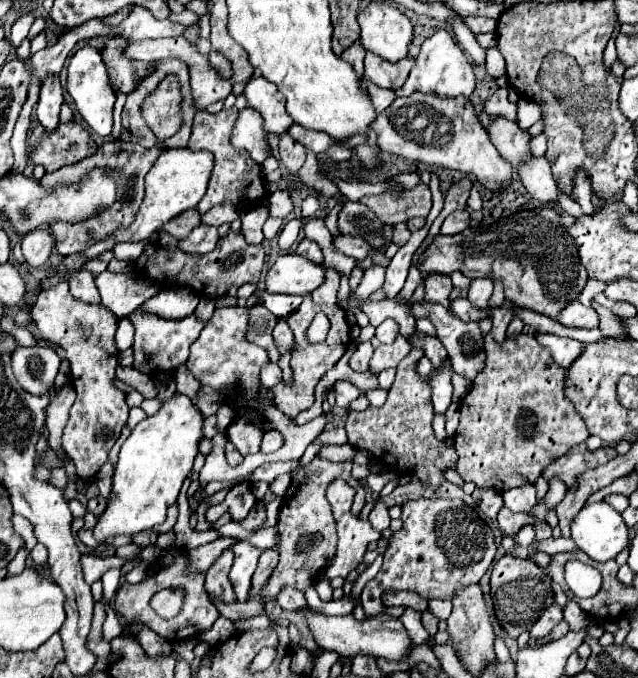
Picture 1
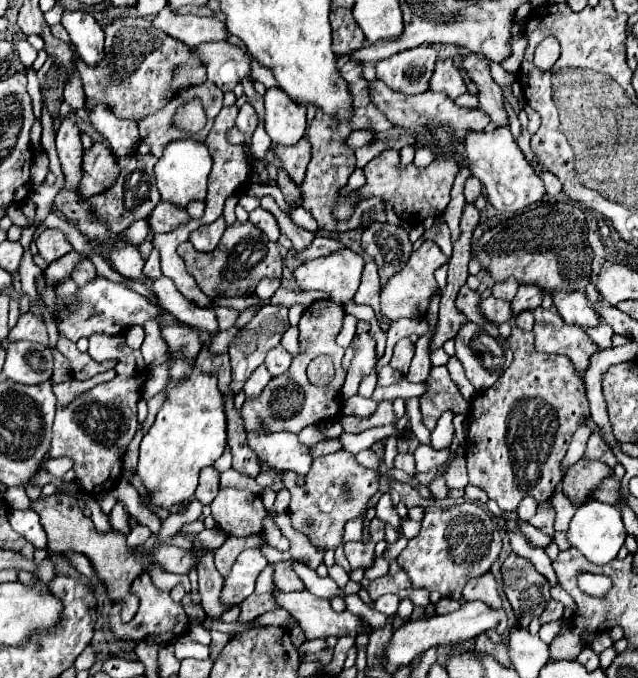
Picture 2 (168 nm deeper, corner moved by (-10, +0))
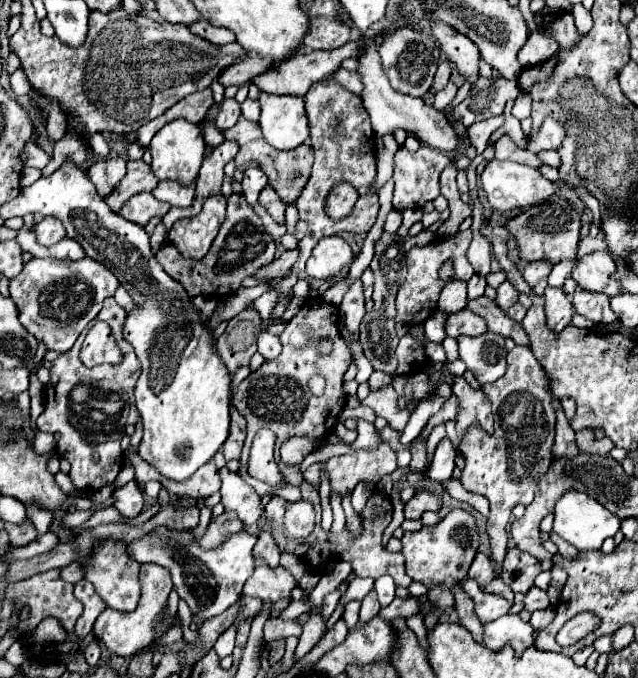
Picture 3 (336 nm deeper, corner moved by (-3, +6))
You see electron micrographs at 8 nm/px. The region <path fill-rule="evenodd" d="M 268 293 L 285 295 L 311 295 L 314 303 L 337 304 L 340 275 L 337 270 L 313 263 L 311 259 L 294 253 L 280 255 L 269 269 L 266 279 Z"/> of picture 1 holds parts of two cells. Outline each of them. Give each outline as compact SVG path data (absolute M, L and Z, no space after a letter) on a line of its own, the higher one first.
M295 252L280 255L266 275L266 290L271 294L307 295L324 283L328 270Z
M329 268L324 283L309 295L317 304L337 304L339 283L340 275L337 270Z

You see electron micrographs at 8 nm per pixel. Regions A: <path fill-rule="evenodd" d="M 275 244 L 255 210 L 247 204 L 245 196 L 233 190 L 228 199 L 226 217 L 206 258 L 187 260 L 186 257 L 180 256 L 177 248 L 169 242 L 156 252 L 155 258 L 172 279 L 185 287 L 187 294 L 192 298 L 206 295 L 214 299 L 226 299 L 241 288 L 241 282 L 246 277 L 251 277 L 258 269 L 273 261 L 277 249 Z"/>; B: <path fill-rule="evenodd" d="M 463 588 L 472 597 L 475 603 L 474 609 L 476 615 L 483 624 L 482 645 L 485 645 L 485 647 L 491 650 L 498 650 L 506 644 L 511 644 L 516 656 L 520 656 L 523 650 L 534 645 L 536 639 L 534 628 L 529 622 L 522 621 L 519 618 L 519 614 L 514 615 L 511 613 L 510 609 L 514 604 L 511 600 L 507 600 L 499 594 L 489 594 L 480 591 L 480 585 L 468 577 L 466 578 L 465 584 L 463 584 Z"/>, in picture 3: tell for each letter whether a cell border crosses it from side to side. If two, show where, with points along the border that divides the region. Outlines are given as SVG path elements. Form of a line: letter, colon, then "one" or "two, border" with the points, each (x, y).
A: one
B: two, border (510, 613), (496, 619), (483, 624)

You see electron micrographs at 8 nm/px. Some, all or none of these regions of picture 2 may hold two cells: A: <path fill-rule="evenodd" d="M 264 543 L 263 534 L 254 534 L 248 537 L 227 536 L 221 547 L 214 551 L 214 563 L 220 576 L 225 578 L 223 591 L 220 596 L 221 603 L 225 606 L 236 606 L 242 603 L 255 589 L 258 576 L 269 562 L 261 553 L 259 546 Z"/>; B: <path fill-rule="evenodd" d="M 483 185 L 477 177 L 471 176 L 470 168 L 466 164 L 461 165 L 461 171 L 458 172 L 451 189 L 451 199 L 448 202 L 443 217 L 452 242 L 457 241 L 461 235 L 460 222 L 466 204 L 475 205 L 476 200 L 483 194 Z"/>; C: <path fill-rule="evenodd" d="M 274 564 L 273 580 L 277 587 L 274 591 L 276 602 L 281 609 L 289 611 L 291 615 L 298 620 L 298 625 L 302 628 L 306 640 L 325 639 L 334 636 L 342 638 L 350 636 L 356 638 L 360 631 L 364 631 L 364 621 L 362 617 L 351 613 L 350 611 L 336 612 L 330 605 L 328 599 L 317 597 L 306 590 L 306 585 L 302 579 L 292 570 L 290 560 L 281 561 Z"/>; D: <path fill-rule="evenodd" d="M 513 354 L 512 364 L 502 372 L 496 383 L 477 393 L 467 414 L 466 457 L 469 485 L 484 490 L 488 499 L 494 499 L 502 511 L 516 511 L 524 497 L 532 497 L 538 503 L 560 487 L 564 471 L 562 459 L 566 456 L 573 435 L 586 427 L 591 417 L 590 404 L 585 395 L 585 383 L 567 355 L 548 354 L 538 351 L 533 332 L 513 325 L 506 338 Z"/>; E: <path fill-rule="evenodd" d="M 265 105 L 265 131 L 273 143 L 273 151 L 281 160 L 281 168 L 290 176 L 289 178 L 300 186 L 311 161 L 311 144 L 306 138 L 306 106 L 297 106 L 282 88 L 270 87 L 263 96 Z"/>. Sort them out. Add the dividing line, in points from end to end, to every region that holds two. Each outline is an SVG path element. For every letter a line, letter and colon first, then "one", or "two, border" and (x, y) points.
A: two, border (258, 547), (246, 548), (235, 559), (230, 572), (225, 578)
B: two, border (471, 176), (463, 183), (462, 194), (467, 203)
C: two, border (277, 587), (282, 592), (305, 589)
D: one
E: two, border (305, 137), (300, 138), (293, 144), (273, 145)

